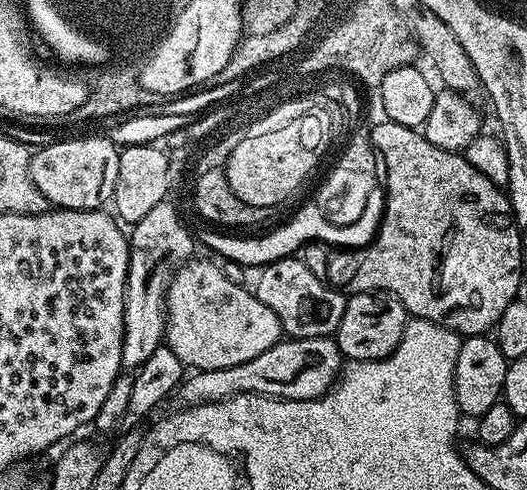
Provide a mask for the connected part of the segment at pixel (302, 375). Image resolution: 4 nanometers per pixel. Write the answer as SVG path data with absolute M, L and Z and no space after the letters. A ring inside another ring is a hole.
M292 337L277 341L275 345L268 347L268 351L256 355L256 359L248 359L248 363L191 372L178 386L176 398L178 397L179 406L182 407L207 405L240 393L255 393L281 401L311 401L334 388L334 382L338 380L343 364L344 356L334 337Z

